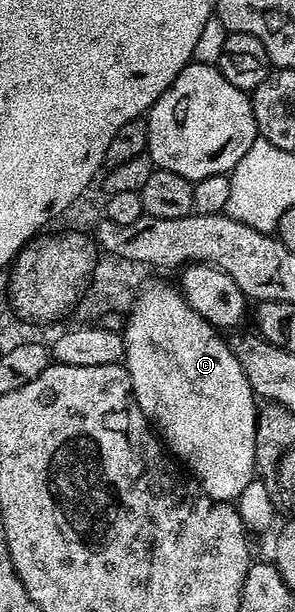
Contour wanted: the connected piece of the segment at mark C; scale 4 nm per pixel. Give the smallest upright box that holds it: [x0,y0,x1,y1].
[122,283,258,502]

